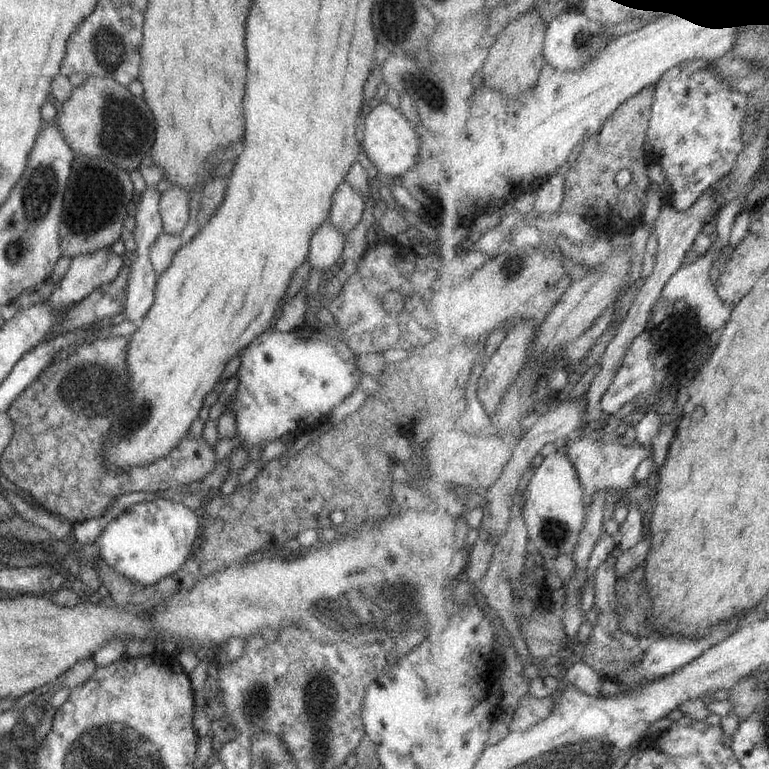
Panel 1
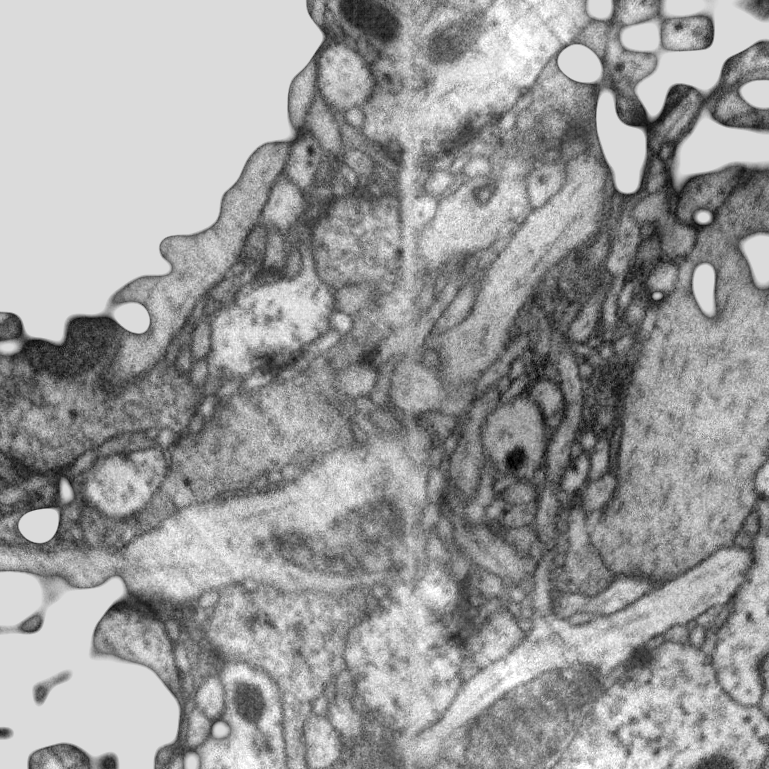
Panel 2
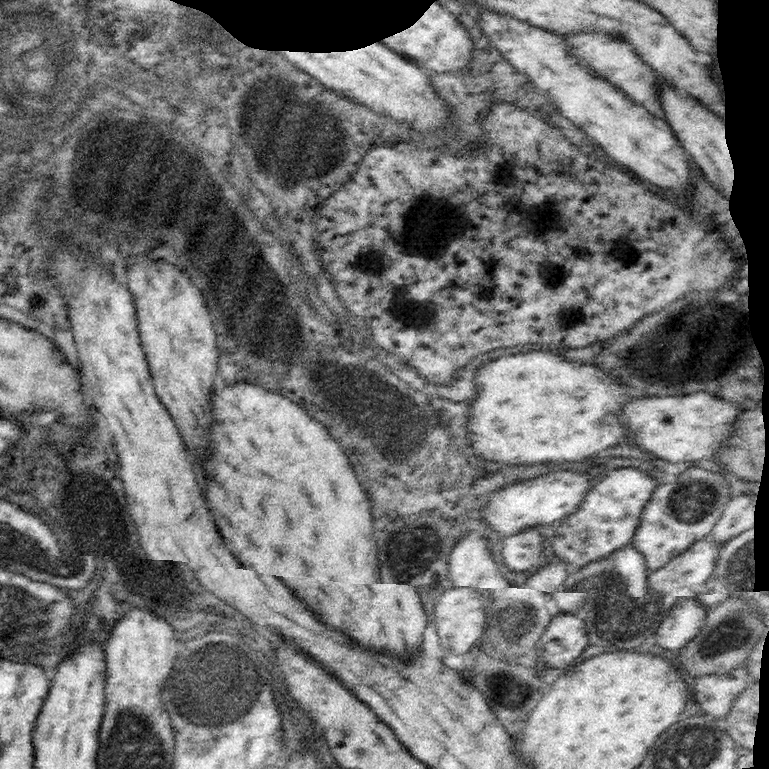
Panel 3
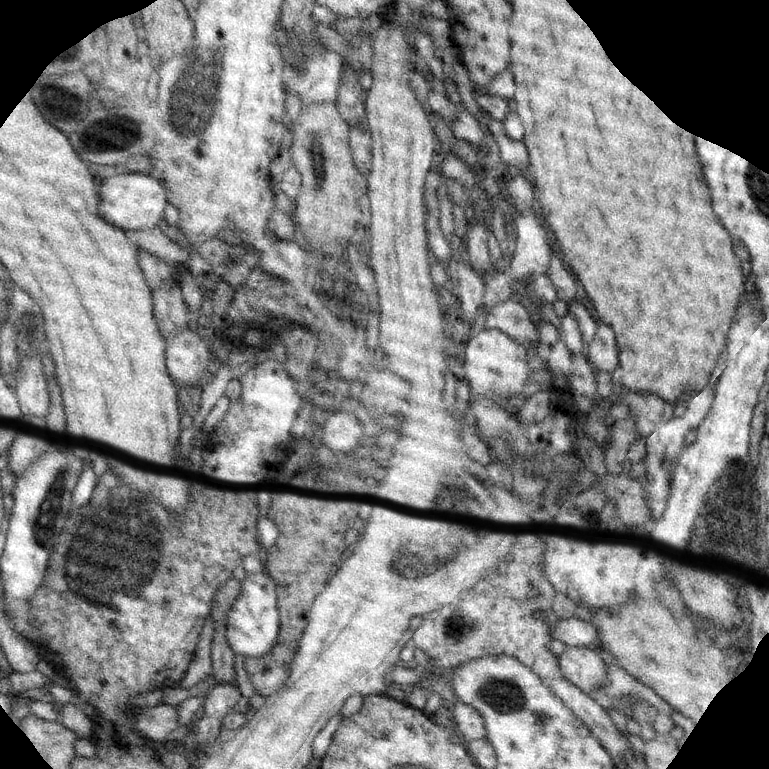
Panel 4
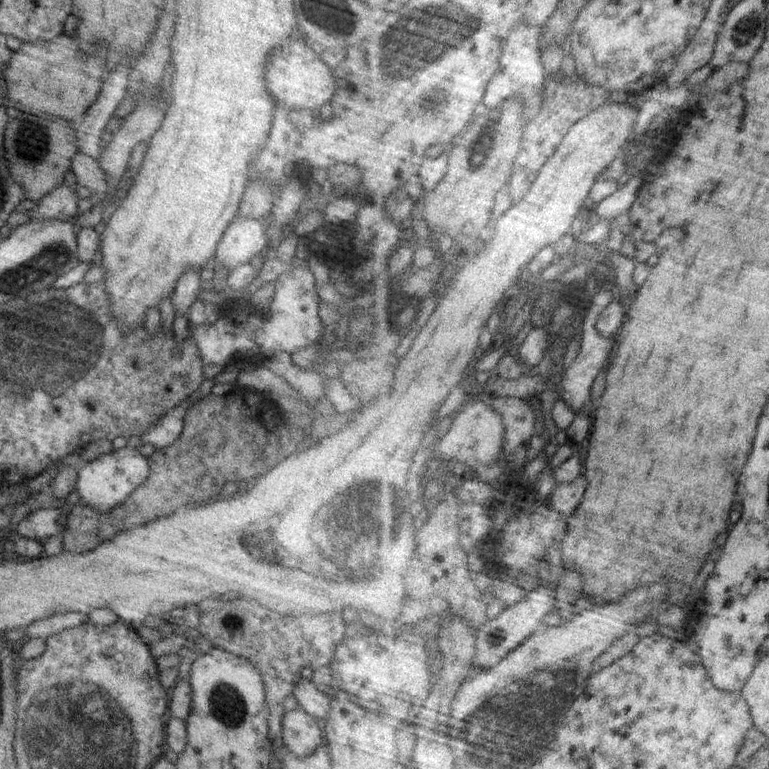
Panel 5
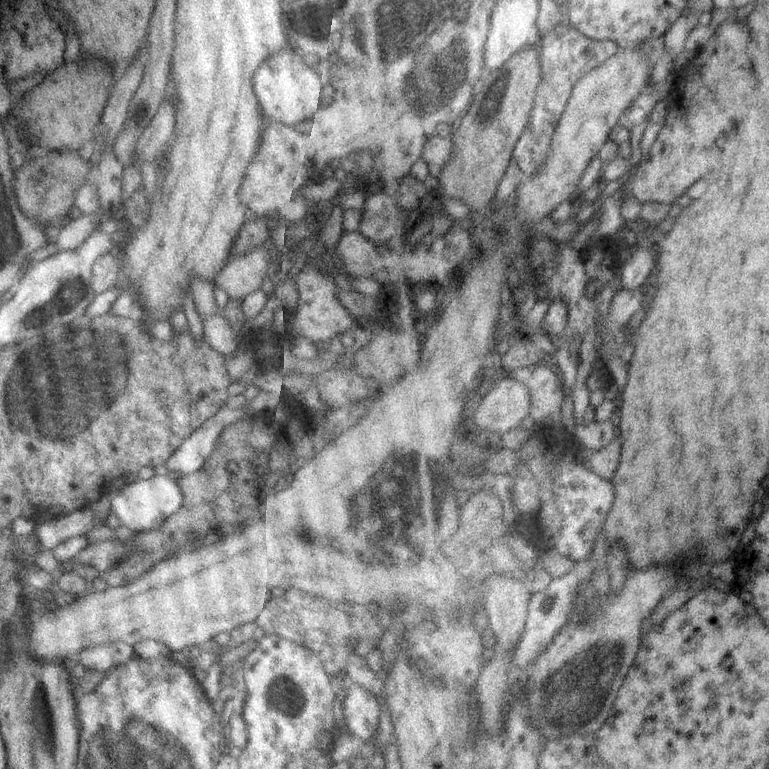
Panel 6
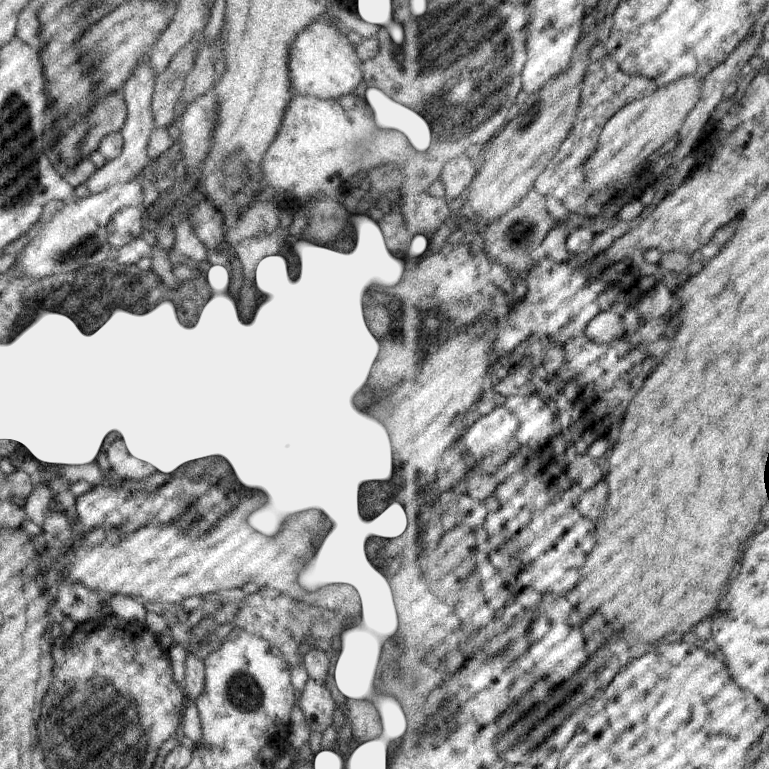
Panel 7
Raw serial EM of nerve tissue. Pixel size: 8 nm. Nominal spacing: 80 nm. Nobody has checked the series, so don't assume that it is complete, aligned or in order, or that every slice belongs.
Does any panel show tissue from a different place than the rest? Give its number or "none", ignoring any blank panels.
3

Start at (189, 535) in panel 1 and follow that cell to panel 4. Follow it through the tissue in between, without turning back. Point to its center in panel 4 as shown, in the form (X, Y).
(252, 625)

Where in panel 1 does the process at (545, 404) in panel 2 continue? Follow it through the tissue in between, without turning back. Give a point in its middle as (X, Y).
(601, 465)

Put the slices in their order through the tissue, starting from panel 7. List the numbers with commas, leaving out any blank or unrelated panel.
7, 6, 5, 4, 2, 1

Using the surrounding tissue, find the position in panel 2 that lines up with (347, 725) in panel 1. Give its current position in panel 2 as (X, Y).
(325, 664)

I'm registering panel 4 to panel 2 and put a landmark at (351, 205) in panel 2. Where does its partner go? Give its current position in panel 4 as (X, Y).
(228, 294)

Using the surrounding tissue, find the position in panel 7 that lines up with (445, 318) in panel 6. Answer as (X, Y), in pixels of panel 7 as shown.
(449, 338)

